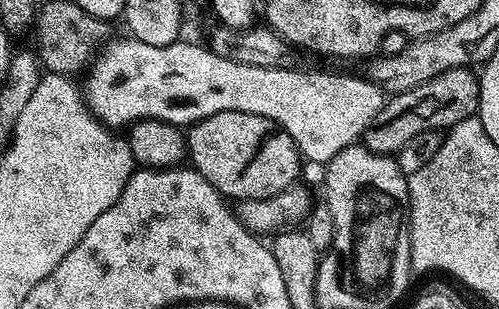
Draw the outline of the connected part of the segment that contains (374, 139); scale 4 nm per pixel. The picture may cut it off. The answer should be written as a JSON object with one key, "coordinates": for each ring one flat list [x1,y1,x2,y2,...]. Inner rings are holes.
{"coordinates":[[452,67,418,87,396,92,375,118,373,126,365,132,366,144,379,145,385,153,396,153,411,137,434,129,452,129,458,123,472,120,478,114,481,85,476,74,468,67]]}

